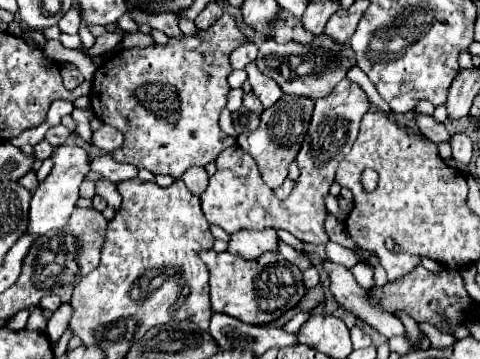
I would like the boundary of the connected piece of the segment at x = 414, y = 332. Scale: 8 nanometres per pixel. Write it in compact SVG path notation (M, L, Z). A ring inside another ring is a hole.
M398 312L396 314L400 320L402 320L402 324L406 326L406 330L408 330L408 340L412 342L412 340L416 340L416 338L420 338L422 334L420 334L420 328L418 328L418 324L408 316L408 314L404 314L404 312Z

